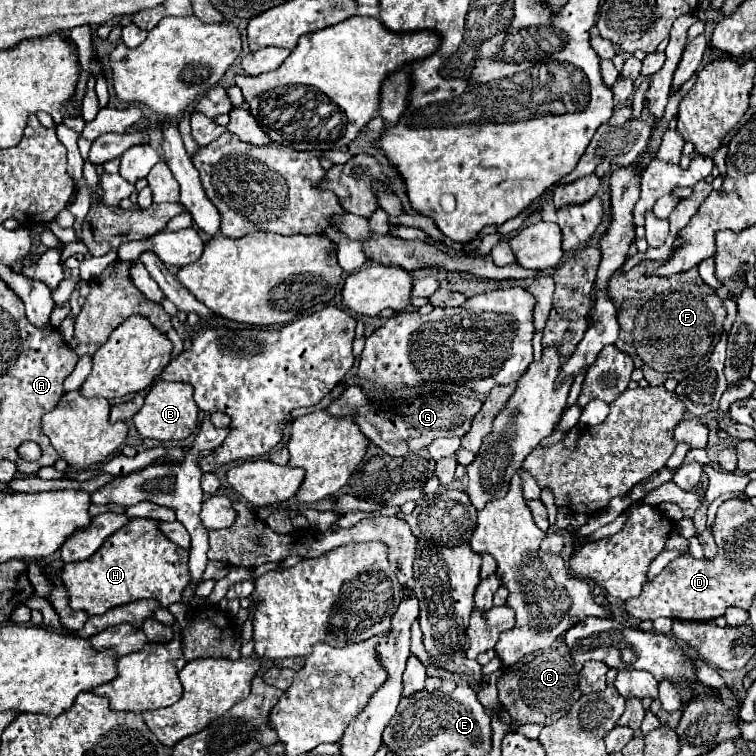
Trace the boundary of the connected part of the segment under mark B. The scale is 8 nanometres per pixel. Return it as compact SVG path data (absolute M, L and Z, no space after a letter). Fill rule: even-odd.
M156 381L146 395L144 407L134 415L134 425L142 437L158 441L180 441L190 437L198 429L198 405L194 403L192 387L188 383Z

